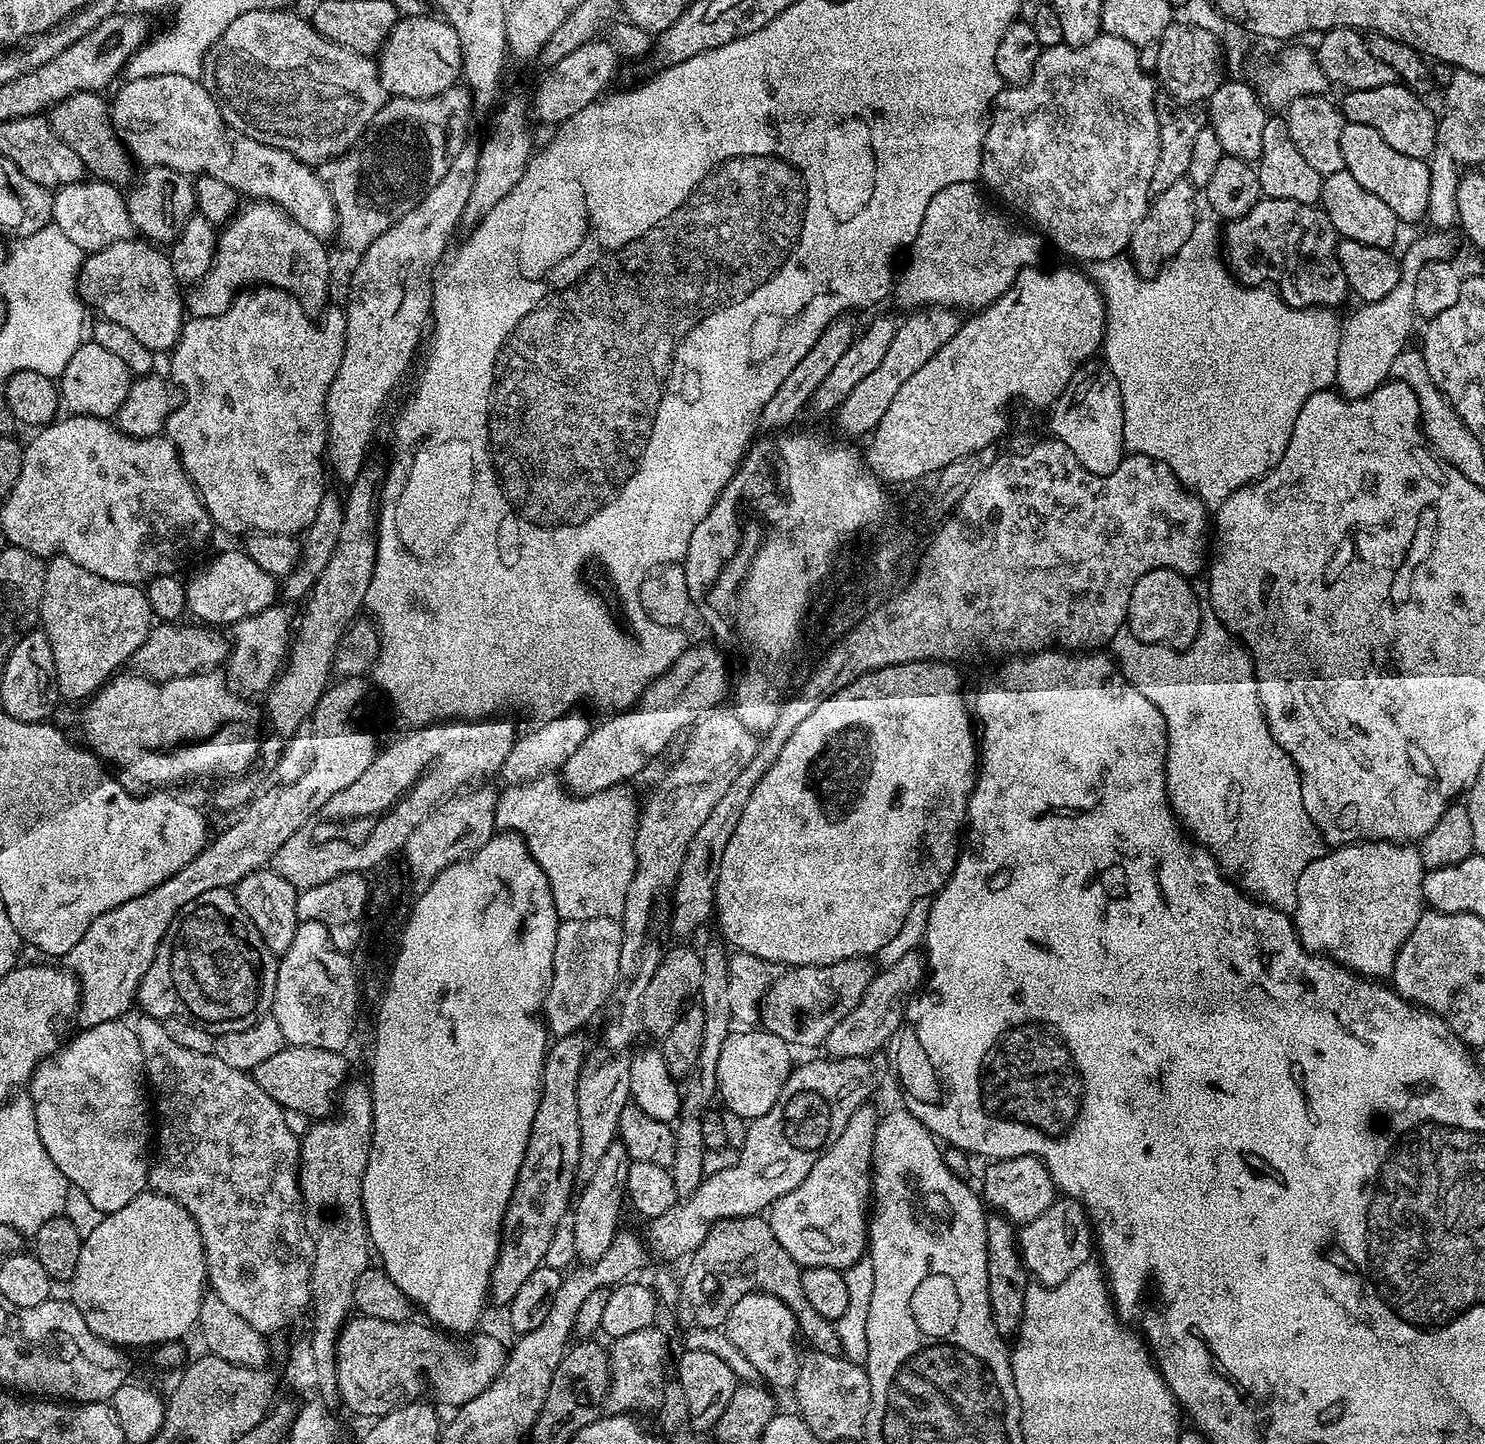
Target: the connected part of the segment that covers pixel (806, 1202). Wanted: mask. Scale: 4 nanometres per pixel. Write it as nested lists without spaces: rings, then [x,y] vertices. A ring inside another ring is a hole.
[[[867,1103],[854,1110],[842,1134],[821,1152],[810,1174],[794,1190],[779,1196],[767,1213],[774,1238],[782,1242],[782,1250],[801,1269],[830,1266],[843,1270],[865,1259],[872,1196],[872,1151],[878,1119],[878,1112],[872,1107]]]

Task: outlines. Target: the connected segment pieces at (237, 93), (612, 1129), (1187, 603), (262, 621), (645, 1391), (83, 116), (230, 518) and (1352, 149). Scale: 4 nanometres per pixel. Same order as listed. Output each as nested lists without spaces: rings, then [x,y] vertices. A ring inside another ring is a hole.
[[[259,8],[258,10],[250,10],[246,14],[238,14],[238,18],[234,18],[234,22],[230,22],[230,26],[226,26],[226,34],[222,34],[220,41],[212,45],[211,55],[216,56],[216,64],[212,58],[205,59],[204,76],[210,78],[216,72],[214,95],[217,104],[220,105],[220,113],[225,124],[229,124],[234,130],[238,130],[266,146],[274,146],[283,152],[289,152],[291,156],[297,156],[306,164],[319,166],[325,160],[330,160],[334,156],[340,156],[343,152],[347,152],[364,135],[364,131],[368,129],[368,124],[374,118],[374,114],[378,114],[378,110],[382,110],[386,93],[380,81],[380,69],[373,57],[363,56],[346,46],[338,46],[334,42],[322,38],[322,34],[314,31],[311,23],[305,17],[303,20],[302,17],[295,16],[290,11]]]
[[[612,1054],[609,1060],[600,1060],[597,1064],[589,1063],[578,1082],[578,1134],[580,1135],[581,1181],[589,1180],[602,1162],[602,1154],[618,1138],[618,1118],[630,1102],[630,1066],[627,1055]]]
[[[1169,568],[1148,571],[1134,584],[1128,603],[1128,631],[1144,646],[1170,645],[1184,651],[1193,644],[1200,629],[1200,602],[1196,600],[1191,581]]]
[[[276,602],[260,613],[231,625],[226,672],[231,683],[241,693],[260,691],[263,693],[271,688],[272,683],[268,681],[268,668],[272,668],[272,664],[276,664],[276,660],[282,664],[285,663],[290,647],[290,637],[294,632],[294,612],[292,616],[291,610],[283,608],[283,606],[288,607],[283,603]]]
[[[653,1326],[634,1330],[634,1334],[617,1336],[607,1349],[611,1380],[608,1381],[607,1407],[616,1414],[655,1413],[662,1402],[664,1381],[670,1372],[668,1340]]]
[[[100,92],[72,93],[70,98],[58,102],[51,108],[51,126],[54,134],[78,154],[85,169],[95,179],[124,186],[128,179],[127,184],[133,179],[134,161],[128,149],[120,141],[120,137],[116,135],[116,130],[112,126],[109,101],[103,100],[102,97]]]
[[[249,286],[236,293],[232,304],[222,314],[210,318],[192,318],[180,330],[176,347],[171,349],[172,376],[184,387],[184,401],[177,403],[168,416],[166,435],[178,450],[184,473],[192,479],[196,493],[206,506],[213,525],[224,532],[277,532],[278,534],[303,533],[314,522],[314,514],[318,514],[318,502],[322,502],[326,491],[326,449],[328,446],[328,415],[326,414],[326,398],[334,378],[338,374],[338,366],[344,353],[343,323],[315,324],[313,317],[305,312],[303,306],[281,288],[267,286]]]
[[[1345,123],[1342,130],[1342,158],[1344,171],[1354,174],[1360,185],[1370,190],[1377,198],[1382,198],[1390,210],[1405,225],[1415,220],[1425,219],[1430,202],[1430,178],[1432,169],[1428,160],[1406,158],[1406,154],[1398,154],[1394,146],[1390,146],[1378,130],[1370,130],[1370,126],[1358,126]]]

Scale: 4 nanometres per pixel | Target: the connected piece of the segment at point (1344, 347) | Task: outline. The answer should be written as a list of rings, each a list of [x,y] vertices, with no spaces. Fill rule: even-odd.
[[[1428,230],[1425,236],[1418,237],[1404,253],[1399,253],[1400,273],[1394,290],[1390,290],[1390,294],[1386,294],[1386,298],[1378,302],[1361,303],[1360,309],[1349,320],[1343,321],[1334,388],[1347,400],[1357,400],[1375,392],[1378,385],[1392,376],[1394,358],[1398,358],[1398,354],[1410,344],[1408,335],[1412,332],[1412,320],[1414,321],[1414,282],[1418,278],[1418,270],[1422,270],[1426,262],[1453,259],[1452,251],[1456,248],[1456,240],[1452,234],[1448,230]]]

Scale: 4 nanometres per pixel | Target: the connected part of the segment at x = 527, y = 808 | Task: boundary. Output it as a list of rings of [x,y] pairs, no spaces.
[[[555,775],[540,776],[525,784],[514,784],[496,797],[496,826],[506,832],[517,832],[528,841],[530,854],[542,866],[542,874],[550,882],[554,906],[561,921],[582,918],[619,920],[626,890],[634,878],[636,865],[636,826],[640,823],[641,805],[628,786],[606,788],[589,796],[569,794]]]

